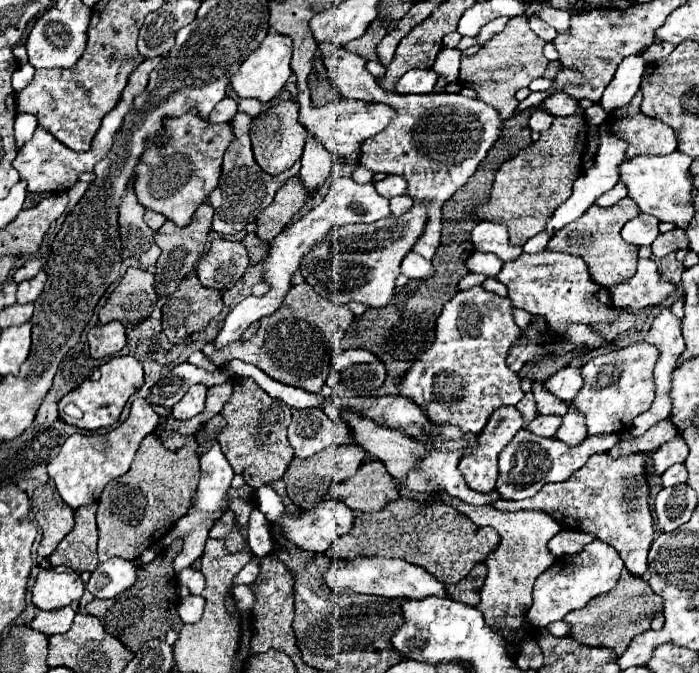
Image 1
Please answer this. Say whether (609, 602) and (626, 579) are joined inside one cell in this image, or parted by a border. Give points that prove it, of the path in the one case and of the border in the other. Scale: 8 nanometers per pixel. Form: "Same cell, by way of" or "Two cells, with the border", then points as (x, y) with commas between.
Same cell, by way of (625, 595)

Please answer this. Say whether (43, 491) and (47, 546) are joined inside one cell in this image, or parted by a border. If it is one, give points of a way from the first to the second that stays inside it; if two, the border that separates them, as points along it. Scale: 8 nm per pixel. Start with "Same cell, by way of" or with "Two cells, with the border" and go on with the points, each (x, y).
Same cell, by way of (50, 519)

